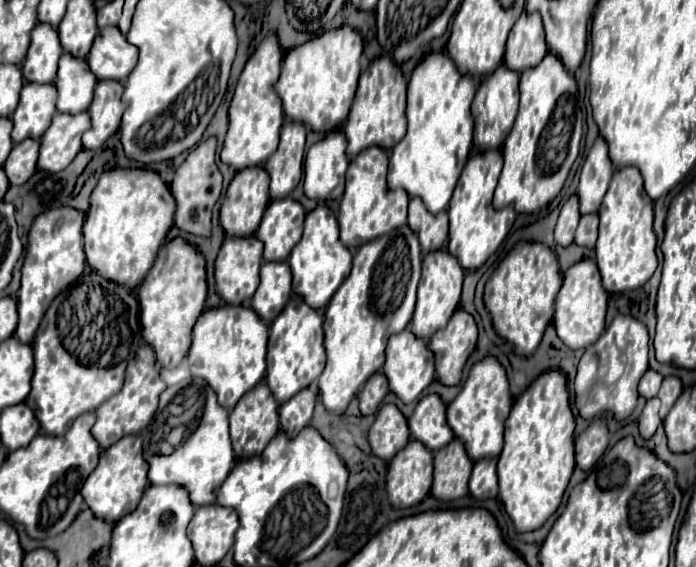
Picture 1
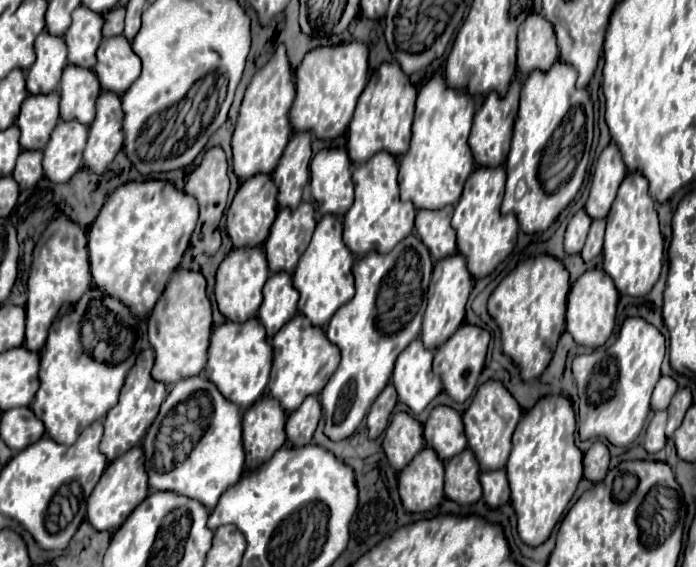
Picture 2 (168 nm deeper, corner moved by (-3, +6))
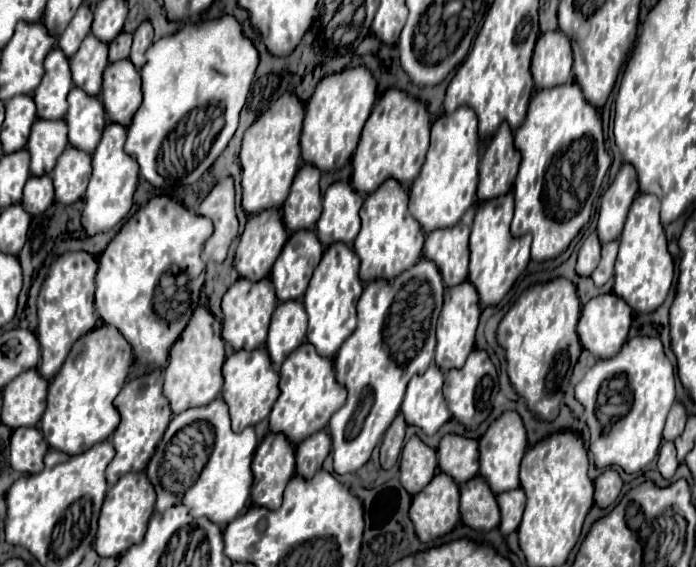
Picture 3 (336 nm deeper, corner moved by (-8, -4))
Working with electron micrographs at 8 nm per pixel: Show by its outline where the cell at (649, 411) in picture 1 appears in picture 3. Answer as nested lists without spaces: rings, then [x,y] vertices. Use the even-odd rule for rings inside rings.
[[[663,442],[659,448],[659,458],[657,458],[657,470],[661,472],[663,478],[671,478],[675,468],[679,466],[677,458],[675,458],[675,444],[673,442]]]

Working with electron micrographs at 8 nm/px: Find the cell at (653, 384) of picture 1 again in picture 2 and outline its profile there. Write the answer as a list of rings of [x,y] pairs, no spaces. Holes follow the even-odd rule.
[[[662,376],[654,388],[654,394],[652,394],[652,410],[666,410],[672,396],[676,394],[676,390],[678,390],[676,382],[668,376]]]

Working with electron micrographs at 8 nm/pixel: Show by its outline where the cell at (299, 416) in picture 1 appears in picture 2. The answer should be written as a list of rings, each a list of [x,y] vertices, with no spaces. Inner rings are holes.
[[[308,396],[304,404],[288,416],[286,422],[286,434],[292,446],[300,448],[312,442],[312,436],[316,432],[316,426],[322,418],[322,406],[316,396]]]

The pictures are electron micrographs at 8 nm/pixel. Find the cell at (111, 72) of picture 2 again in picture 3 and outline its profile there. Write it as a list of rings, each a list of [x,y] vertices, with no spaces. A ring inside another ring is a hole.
[[[129,58],[107,64],[103,72],[101,102],[111,122],[129,126],[133,114],[143,102],[141,76]]]

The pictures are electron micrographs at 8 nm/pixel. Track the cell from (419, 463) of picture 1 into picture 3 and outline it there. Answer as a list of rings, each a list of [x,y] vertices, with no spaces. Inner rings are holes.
[[[445,472],[433,476],[433,480],[413,496],[409,518],[415,526],[419,540],[429,542],[445,536],[459,522],[459,486]]]

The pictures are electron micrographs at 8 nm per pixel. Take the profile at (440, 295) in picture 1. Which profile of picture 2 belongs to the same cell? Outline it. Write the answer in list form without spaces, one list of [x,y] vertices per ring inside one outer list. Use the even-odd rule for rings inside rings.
[[[454,254],[440,260],[438,268],[440,272],[434,274],[434,280],[428,290],[428,304],[426,304],[424,322],[422,322],[422,342],[428,350],[436,350],[462,326],[464,316],[466,316],[466,302],[474,286],[474,278],[466,270],[466,260],[462,254]]]

